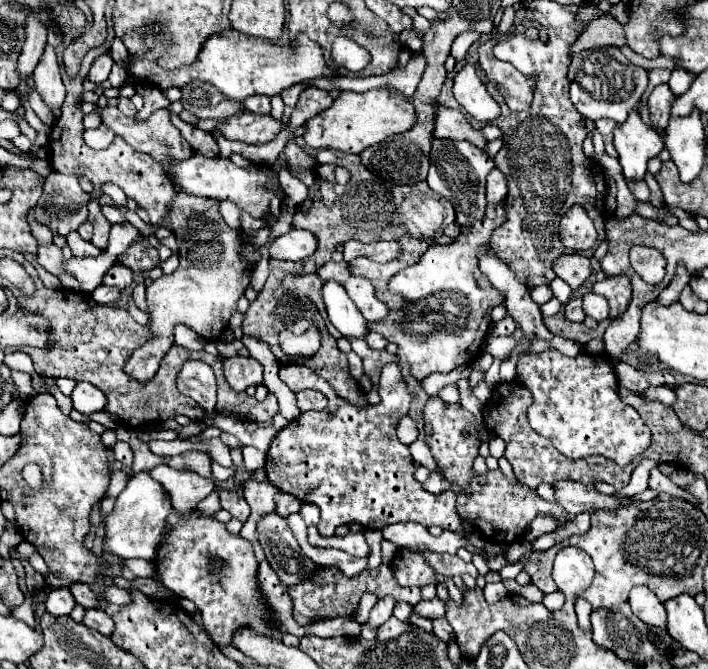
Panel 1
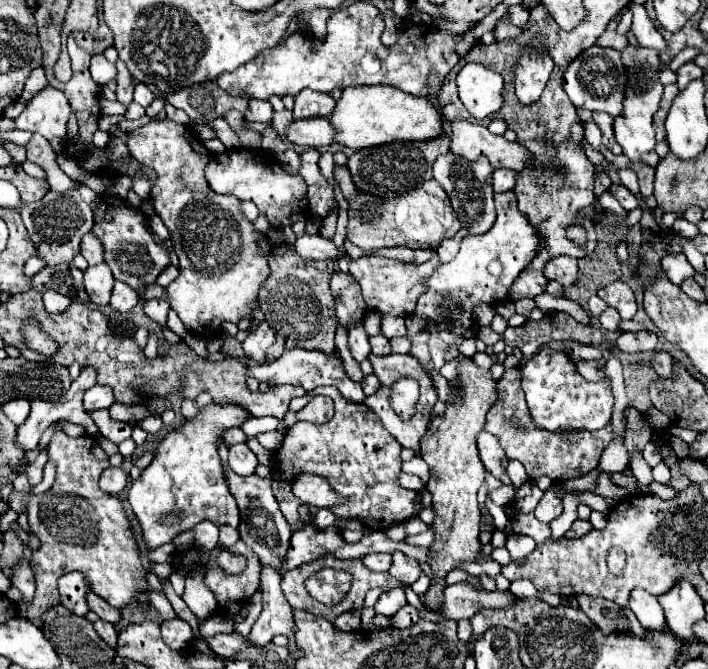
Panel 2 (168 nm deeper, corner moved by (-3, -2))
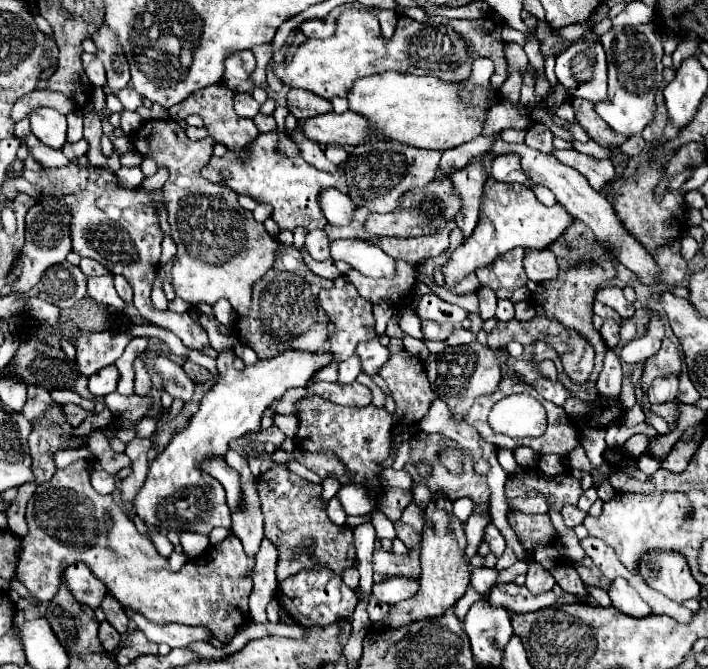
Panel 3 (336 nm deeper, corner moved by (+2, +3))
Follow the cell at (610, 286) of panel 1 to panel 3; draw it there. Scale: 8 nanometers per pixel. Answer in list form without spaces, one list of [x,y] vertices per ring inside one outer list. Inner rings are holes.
[[[604,287],[596,293],[596,301],[612,307],[622,319],[630,319],[634,315],[634,307],[624,299],[622,289],[618,287]]]

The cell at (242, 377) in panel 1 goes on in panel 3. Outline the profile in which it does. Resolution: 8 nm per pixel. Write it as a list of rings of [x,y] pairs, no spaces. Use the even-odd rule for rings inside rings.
[[[340,275],[334,279],[334,287],[332,289],[322,289],[320,295],[320,305],[324,307],[324,311],[331,322],[336,326],[334,337],[330,337],[330,351],[334,353],[334,361],[324,367],[322,371],[316,373],[314,381],[336,381],[336,367],[340,361],[348,359],[350,355],[355,354],[356,345],[360,341],[368,341],[374,337],[374,315],[372,315],[372,303],[364,301],[358,293],[356,287],[348,281],[346,275]]]

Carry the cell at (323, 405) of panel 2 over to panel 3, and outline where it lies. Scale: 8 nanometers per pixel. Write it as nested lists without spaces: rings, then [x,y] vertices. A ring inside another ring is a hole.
[[[274,415],[274,423],[286,433],[286,437],[294,437],[298,429],[298,419],[294,415]]]

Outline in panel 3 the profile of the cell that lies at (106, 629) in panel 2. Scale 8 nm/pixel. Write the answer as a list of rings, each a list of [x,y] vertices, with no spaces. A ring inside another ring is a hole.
[[[102,621],[100,623],[100,631],[98,631],[98,639],[100,639],[102,647],[108,649],[108,653],[114,653],[120,647],[122,635],[108,621]]]

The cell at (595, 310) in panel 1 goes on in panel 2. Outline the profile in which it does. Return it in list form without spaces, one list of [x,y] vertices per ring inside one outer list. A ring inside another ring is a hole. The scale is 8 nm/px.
[[[611,306],[599,316],[599,322],[601,322],[601,326],[603,326],[605,330],[615,330],[615,328],[619,326],[619,320],[621,320],[621,316],[619,316],[617,310],[613,310]]]

